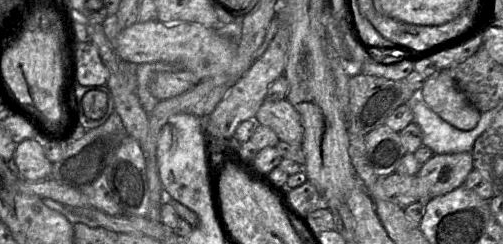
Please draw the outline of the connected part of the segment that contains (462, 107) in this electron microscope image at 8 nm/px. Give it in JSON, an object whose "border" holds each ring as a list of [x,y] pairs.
{"border":[[[447,69],[438,70],[419,91],[419,98],[453,127],[470,131],[478,124],[481,113],[459,90]]]}

